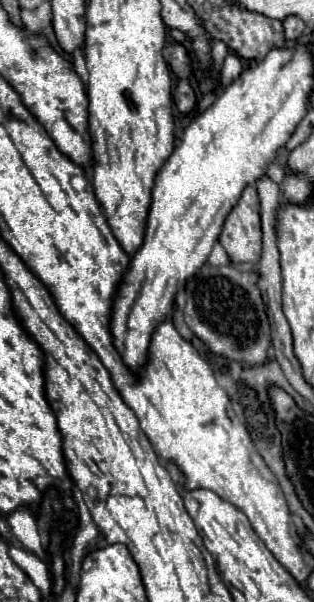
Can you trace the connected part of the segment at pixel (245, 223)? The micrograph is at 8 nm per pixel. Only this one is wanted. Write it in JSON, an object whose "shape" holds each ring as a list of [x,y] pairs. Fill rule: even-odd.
{"shape":[[[254,186],[244,188],[238,204],[228,214],[220,234],[220,244],[226,248],[232,264],[258,264],[262,254],[262,228],[260,200]]]}

